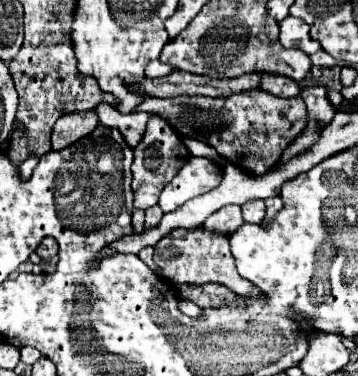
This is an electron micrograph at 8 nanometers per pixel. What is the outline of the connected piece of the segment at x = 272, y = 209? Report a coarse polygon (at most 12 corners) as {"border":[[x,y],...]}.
{"border":[[280,197],[268,198],[264,202],[266,215],[262,225],[266,226],[282,209]]}

